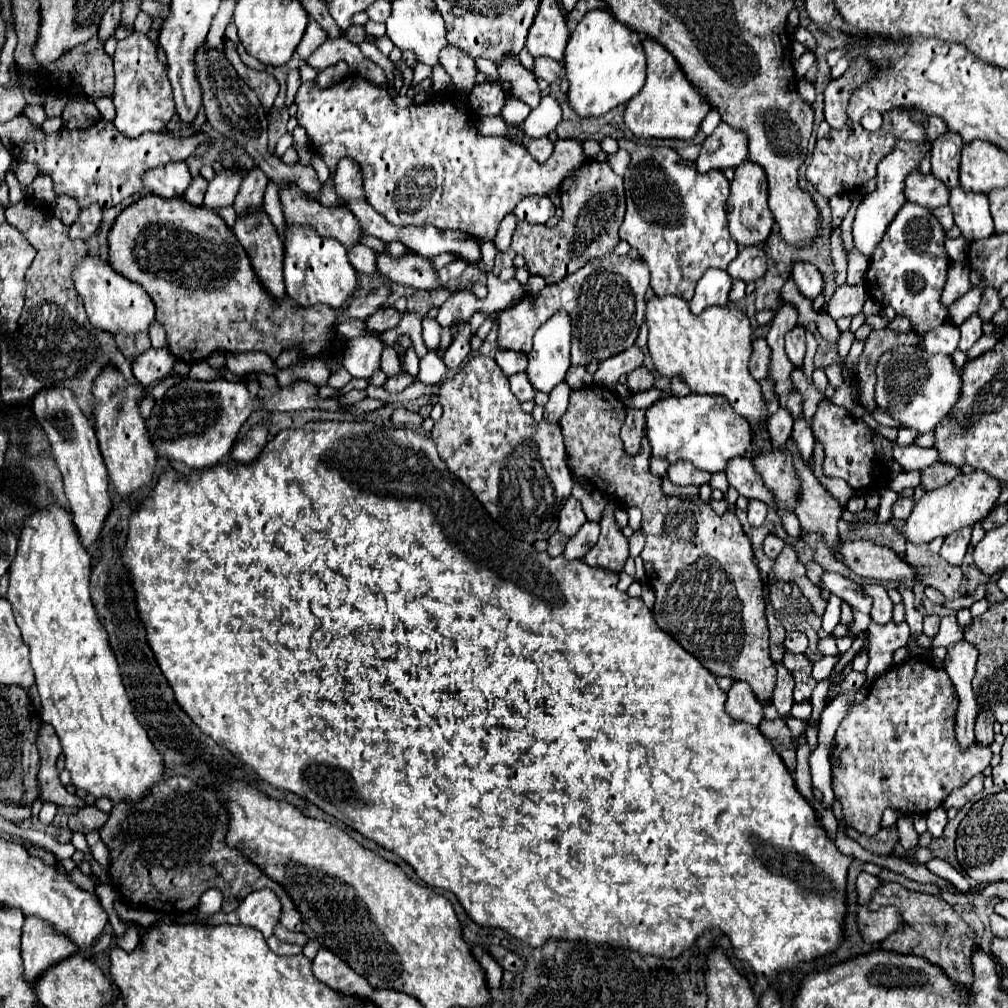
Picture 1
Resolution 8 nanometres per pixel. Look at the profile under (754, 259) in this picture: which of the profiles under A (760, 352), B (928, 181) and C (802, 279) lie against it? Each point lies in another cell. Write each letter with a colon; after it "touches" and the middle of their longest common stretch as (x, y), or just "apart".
A: apart
B: apart
C: apart

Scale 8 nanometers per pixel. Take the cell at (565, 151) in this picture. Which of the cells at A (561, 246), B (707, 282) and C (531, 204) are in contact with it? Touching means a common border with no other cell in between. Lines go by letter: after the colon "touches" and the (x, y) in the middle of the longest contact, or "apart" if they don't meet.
A: touches (569, 173)
B: apart
C: touches (527, 196)

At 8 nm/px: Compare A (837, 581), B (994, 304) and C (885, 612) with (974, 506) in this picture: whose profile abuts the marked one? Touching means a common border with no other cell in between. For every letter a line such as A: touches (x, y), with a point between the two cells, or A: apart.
A: apart
B: apart
C: apart

